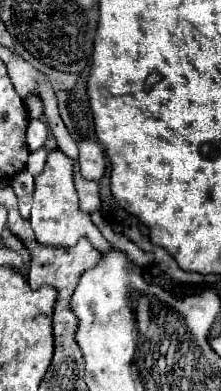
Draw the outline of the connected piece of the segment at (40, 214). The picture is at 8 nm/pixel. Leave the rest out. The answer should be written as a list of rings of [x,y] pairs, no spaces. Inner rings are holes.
[[[59,148],[51,150],[47,158],[45,170],[35,178],[35,194],[33,194],[33,208],[31,208],[31,226],[35,230],[35,240],[41,242],[43,246],[53,246],[53,248],[67,248],[75,246],[79,238],[89,238],[89,242],[101,250],[109,250],[109,242],[103,238],[103,234],[95,228],[91,222],[89,214],[79,210],[79,198],[73,182],[73,160],[67,158]]]

